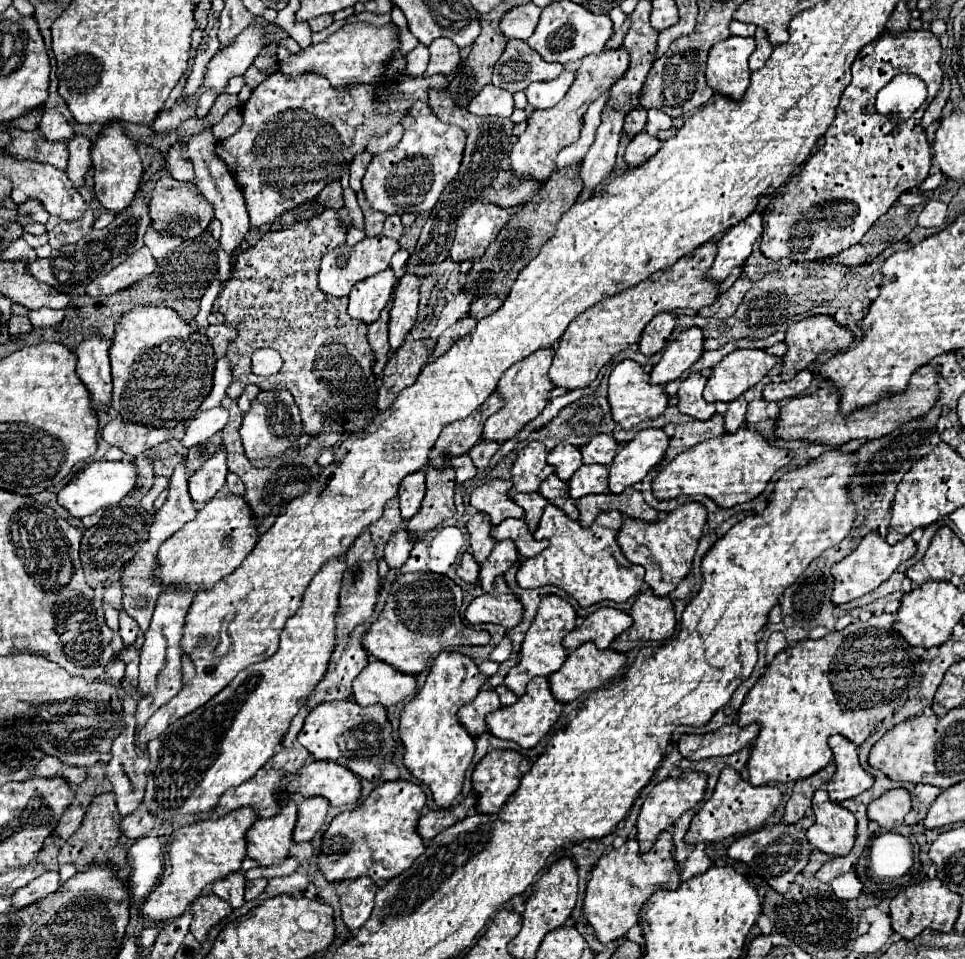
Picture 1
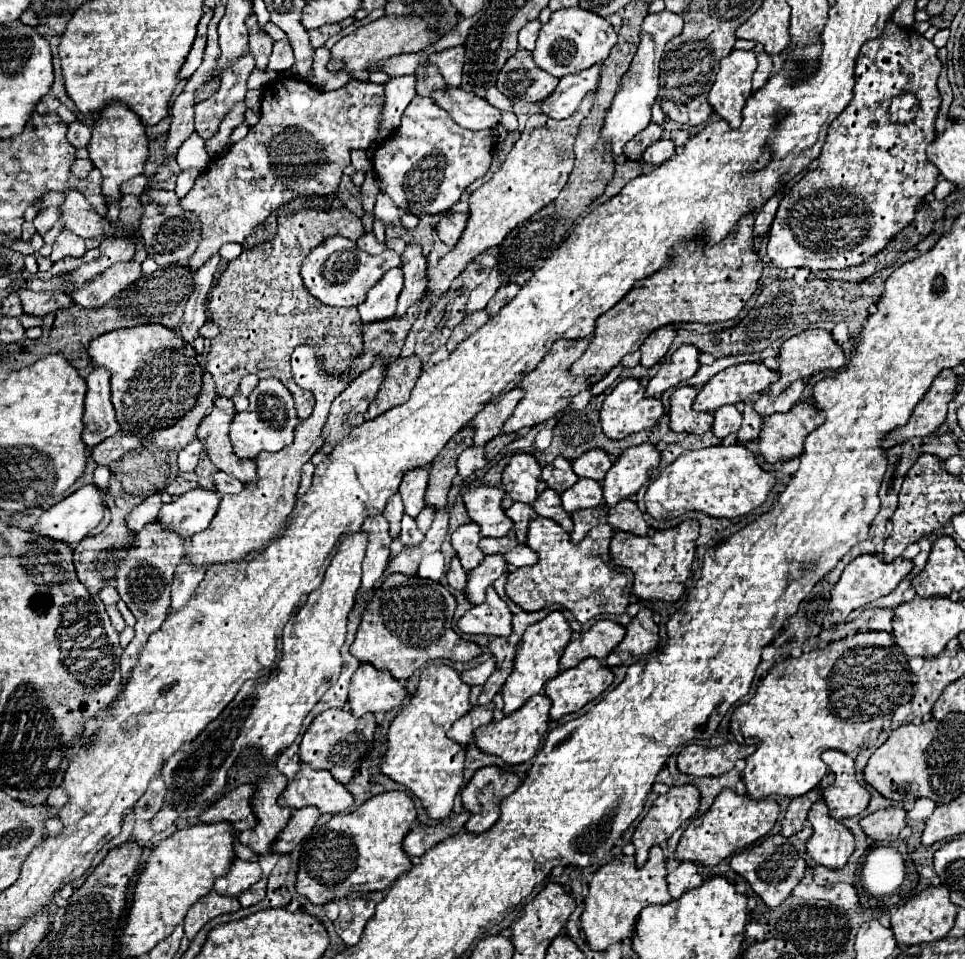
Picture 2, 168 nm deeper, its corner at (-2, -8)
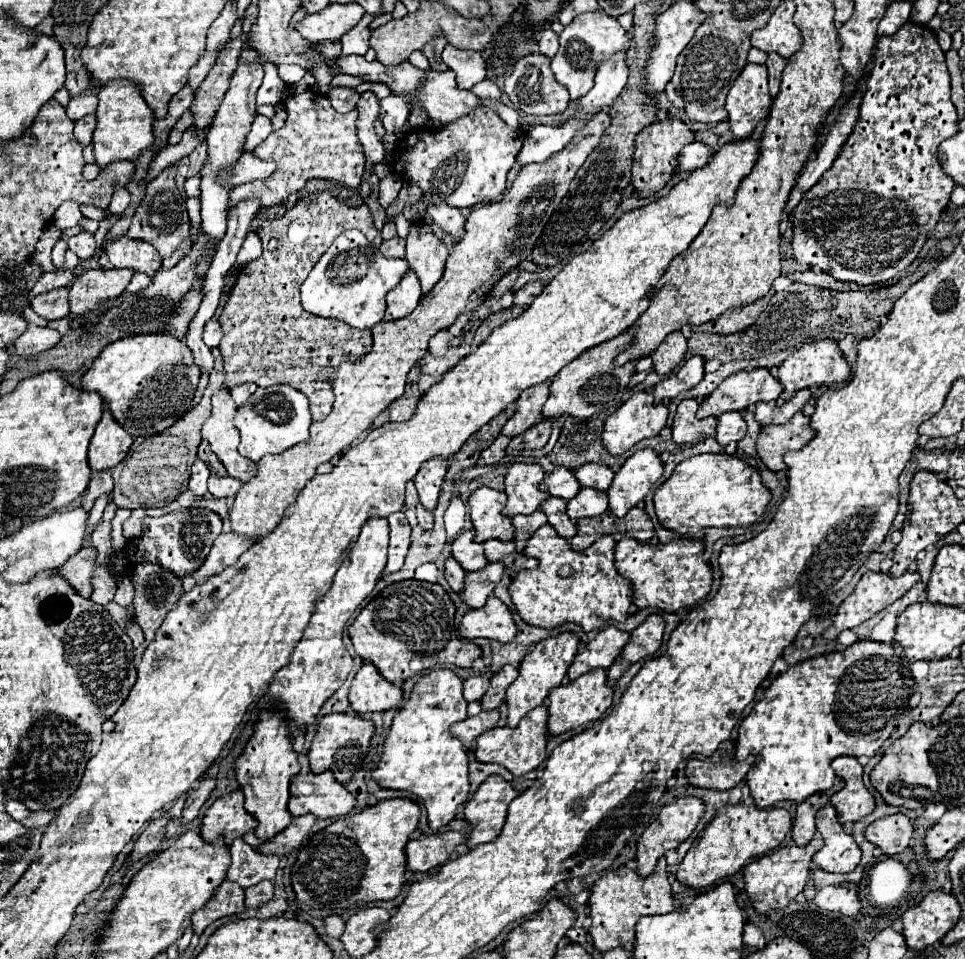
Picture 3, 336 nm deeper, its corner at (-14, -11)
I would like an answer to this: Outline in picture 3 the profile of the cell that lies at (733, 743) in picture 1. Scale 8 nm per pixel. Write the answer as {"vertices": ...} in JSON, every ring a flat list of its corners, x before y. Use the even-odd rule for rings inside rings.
{"vertices":[[688,759,686,777,694,787,708,787,718,791,728,791,736,787,748,773,748,761,728,761,728,763,708,763,702,759]]}

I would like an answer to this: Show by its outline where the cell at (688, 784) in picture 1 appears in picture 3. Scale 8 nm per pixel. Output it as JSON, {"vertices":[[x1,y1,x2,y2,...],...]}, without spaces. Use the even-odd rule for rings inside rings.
{"vertices":[[682,797,682,799,676,799,674,803,662,807,658,819,652,825,648,825,646,831,638,839,638,853,636,853,636,861,638,861,636,871,638,871,638,875,648,877,654,871,658,859,668,849,676,849,684,839,688,839,688,835,696,829,702,815,704,815,704,803,698,797]]}

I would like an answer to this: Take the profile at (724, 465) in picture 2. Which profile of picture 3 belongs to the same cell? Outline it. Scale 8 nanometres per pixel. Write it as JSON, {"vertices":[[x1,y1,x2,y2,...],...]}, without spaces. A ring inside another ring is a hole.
{"vertices":[[706,453,706,455,696,455,678,463,674,473,656,489,654,507,662,527,684,535,686,531,694,531,702,527,748,527,762,517,770,499,772,499,770,491,764,487,760,473,752,465,744,463,736,455]]}

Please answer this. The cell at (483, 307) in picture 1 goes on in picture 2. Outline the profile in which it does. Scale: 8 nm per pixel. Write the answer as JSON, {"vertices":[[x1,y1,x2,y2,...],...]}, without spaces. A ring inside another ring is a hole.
{"vertices":[[508,282,508,284,500,286,500,288,498,288,498,292,494,294,494,298,488,302,486,312,490,312,490,316,498,314,498,312,500,312,500,308,502,308,502,306,506,306,506,304,516,296,516,292,518,292,518,290,520,290,520,286,518,286,516,282]]}

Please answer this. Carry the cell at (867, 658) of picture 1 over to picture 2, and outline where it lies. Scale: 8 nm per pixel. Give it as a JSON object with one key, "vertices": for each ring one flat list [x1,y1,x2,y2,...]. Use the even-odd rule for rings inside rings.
{"vertices":[[856,632,822,650,776,662,758,686,756,694,746,704,740,704,730,718,730,730,742,732,742,744,756,744,756,752,746,758,746,766,742,770,742,782,748,796,752,800,762,800,772,794,796,798,816,788,826,774,826,764,820,758,822,752,840,750,856,756,866,750,870,740,876,738,892,718,902,698,910,694,908,678,908,660,892,642,888,632]]}

